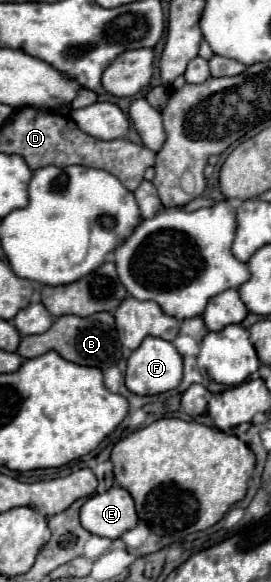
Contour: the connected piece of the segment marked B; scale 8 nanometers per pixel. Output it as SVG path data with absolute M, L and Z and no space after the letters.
M110 312L92 314L86 318L60 316L52 324L50 330L46 330L44 334L36 334L36 336L24 336L18 346L18 354L22 358L36 358L50 350L56 350L62 358L66 358L74 364L80 364L80 366L96 366L100 370L106 370L106 368L118 364L118 360L122 358L122 344L118 340L114 316Z

